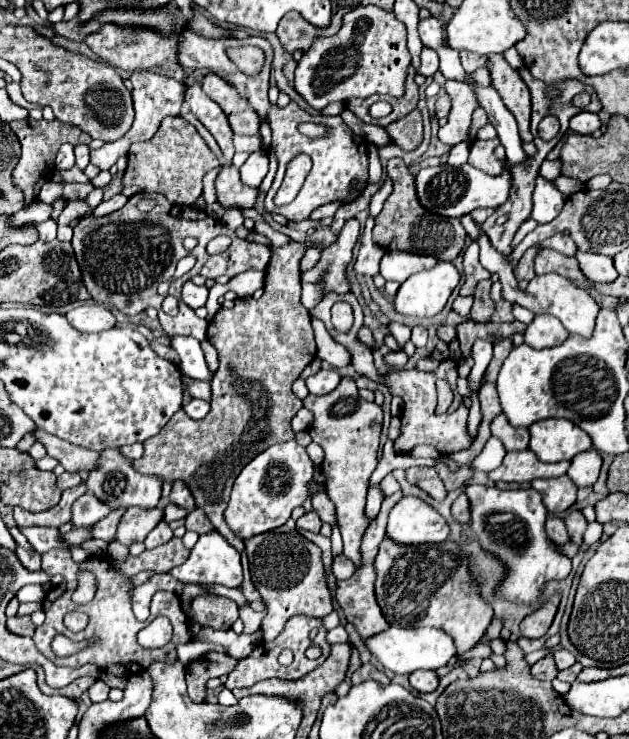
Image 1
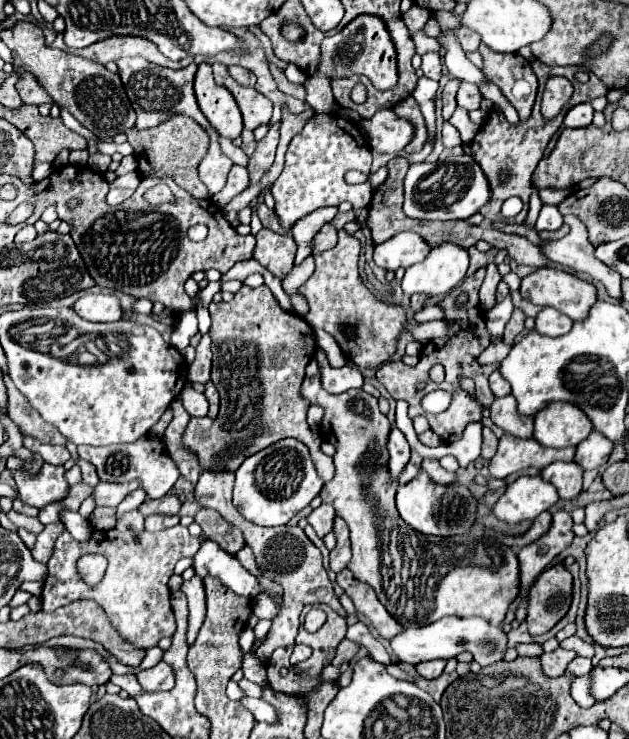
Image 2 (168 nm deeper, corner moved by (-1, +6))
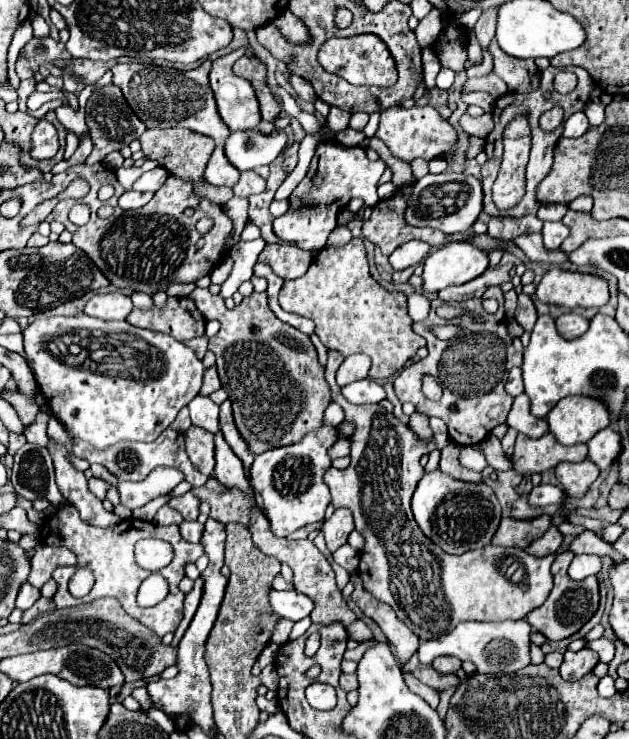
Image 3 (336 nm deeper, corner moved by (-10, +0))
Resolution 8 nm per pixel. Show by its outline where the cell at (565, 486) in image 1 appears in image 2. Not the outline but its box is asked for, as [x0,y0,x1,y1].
[542,461,584,499]

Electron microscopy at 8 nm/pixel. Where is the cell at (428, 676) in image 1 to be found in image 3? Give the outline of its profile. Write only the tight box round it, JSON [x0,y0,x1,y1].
[433,657,461,675]

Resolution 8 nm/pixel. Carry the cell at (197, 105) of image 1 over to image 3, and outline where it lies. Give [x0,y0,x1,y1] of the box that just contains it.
[209,49,261,131]

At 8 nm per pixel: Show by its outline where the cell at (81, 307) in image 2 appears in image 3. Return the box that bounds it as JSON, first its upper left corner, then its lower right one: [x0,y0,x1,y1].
[83,291,133,321]

